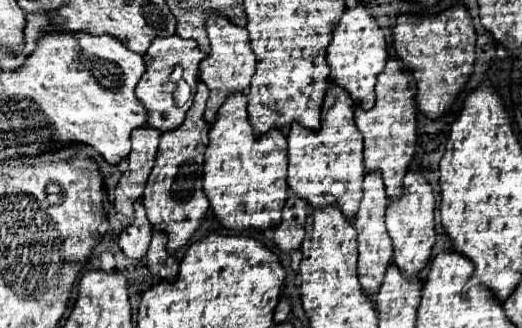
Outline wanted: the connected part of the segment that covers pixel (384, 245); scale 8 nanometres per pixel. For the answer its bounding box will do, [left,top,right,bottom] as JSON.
[353,172,393,296]

